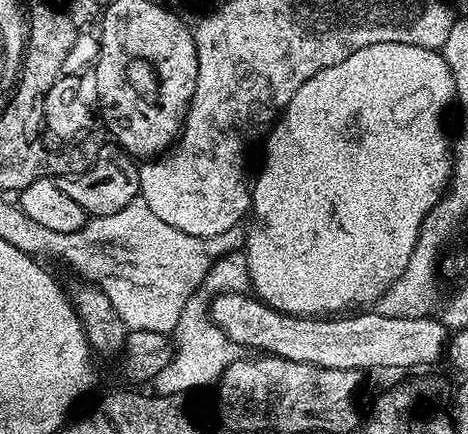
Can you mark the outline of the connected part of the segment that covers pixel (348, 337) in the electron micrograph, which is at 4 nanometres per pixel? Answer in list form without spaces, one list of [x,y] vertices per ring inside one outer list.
[[[237,291],[235,293],[218,293],[211,298],[210,301],[210,316],[214,324],[226,334],[228,338],[248,351],[259,351],[264,355],[281,357],[282,359],[290,359],[294,363],[310,363],[316,367],[334,367],[335,369],[358,369],[367,371],[367,369],[412,369],[415,365],[430,365],[440,357],[443,358],[446,353],[446,342],[449,340],[449,330],[444,330],[444,325],[440,321],[435,321],[432,315],[423,317],[388,317],[379,311],[356,311],[351,315],[336,315],[329,319],[327,316],[322,317],[294,317],[290,313],[280,313],[277,309],[271,309],[265,305],[263,301],[255,296],[247,295],[245,292]]]

